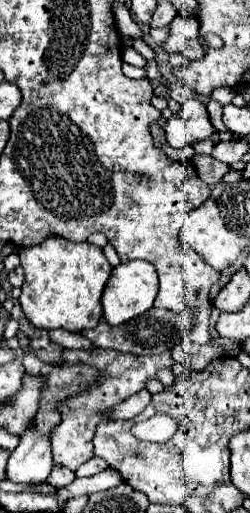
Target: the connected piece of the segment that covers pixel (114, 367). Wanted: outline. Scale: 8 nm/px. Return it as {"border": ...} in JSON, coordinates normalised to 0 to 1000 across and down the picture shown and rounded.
{"border":[[[364,680],[364,684],[252,684],[252,708],[364,708],[396,723],[396,747],[364,754],[364,762],[332,762],[332,770],[300,770],[300,778],[268,778],[268,786],[236,789],[236,805],[252,809],[236,832],[204,840],[204,883],[212,903],[308,918],[316,906],[372,891],[372,840],[404,821],[436,817],[436,805],[460,789],[500,782],[508,774],[580,758],[596,739],[628,739],[636,719],[692,719],[700,700],[684,684],[636,692],[508,692],[468,688],[460,680]]]}

